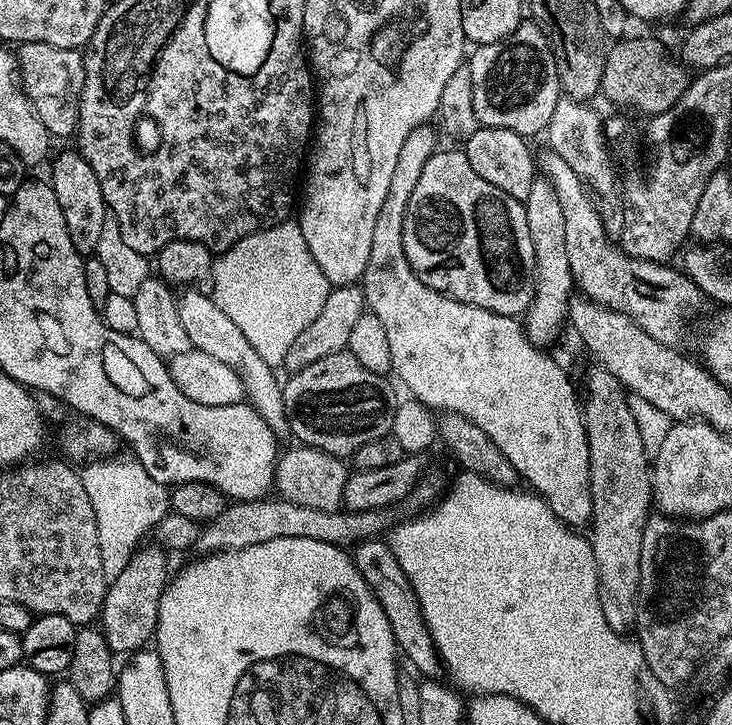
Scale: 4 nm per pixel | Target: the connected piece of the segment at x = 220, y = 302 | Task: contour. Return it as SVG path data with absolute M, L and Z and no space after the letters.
M292 218L282 221L280 224L269 224L266 228L259 228L254 234L242 238L234 246L226 249L225 252L219 253L212 262L211 284L210 295L214 303L242 330L243 334L246 334L247 341L254 346L255 350L258 350L258 354L273 366L283 365L286 358L286 350L290 350L294 338L298 338L298 334L302 334L302 330L306 330L306 326L310 326L310 322L314 322L314 318L318 318L318 314L322 310L322 306L326 302L330 291L326 274L322 274L322 266L318 266L318 262L314 262L314 254L310 254L310 246L306 246L306 238L302 238L300 225Z

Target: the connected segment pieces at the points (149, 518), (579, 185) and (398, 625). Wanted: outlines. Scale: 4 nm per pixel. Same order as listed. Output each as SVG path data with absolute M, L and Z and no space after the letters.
M135 458L116 459L89 460L79 469L82 486L86 486L86 494L90 494L90 506L94 506L98 546L102 546L102 570L109 581L126 570L126 562L130 562L141 545L140 539L147 532L149 535L157 522L170 511L169 489L154 482L154 478L146 474L146 466L139 464Z
M544 150L544 153L539 153L538 168L554 186L562 205L562 215L566 222L566 254L570 261L573 285L594 303L629 316L639 328L646 330L646 334L650 334L650 338L671 348L679 349L680 343L688 336L684 323L687 322L688 315L699 306L700 300L702 301L702 293L698 290L696 283L689 276L684 275L683 271L676 269L675 272L671 268L673 266L671 263L634 258L622 251L619 243L606 234L602 226L602 218L598 218L598 210L594 210L594 202L588 196L588 191L585 190L584 183L580 181L578 174L574 174L573 168L556 152Z
M373 538L362 540L351 549L350 555L357 570L366 578L366 586L374 594L374 598L382 606L386 618L392 627L396 639L396 647L401 653L408 655L408 660L421 672L421 677L436 678L442 672L440 656L436 653L434 642L430 638L430 630L424 624L424 619L418 606L418 596L414 594L414 586L410 586L410 578L398 566L398 558L394 558L391 543L383 539Z

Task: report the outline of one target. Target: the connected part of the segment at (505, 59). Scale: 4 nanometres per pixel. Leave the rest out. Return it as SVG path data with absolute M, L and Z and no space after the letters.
M522 22L511 32L503 42L490 42L489 44L479 45L475 49L476 52L467 57L466 67L470 70L470 79L474 81L474 114L478 114L478 122L485 128L505 128L506 130L514 130L519 136L525 138L533 138L545 131L550 122L550 118L554 114L554 106L558 106L558 102L562 98L562 89L560 86L560 68L556 64L556 53L552 44L548 41L548 35L541 30L540 25L535 22Z

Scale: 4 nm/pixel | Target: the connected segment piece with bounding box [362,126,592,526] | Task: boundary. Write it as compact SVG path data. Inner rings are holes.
M435 127L415 128L410 134L410 138L406 138L406 143L398 154L398 166L394 166L394 175L390 177L390 190L386 190L386 202L382 202L382 210L378 210L378 218L374 218L374 234L370 241L370 262L366 262L366 270L362 281L364 303L367 311L373 312L382 321L382 327L386 330L390 345L392 372L412 391L409 393L415 399L419 400L421 404L425 404L427 408L439 410L441 413L462 414L467 420L474 422L474 426L478 426L478 430L486 430L490 442L494 442L494 446L498 446L498 450L502 450L502 454L506 454L506 458L510 458L510 466L514 466L517 477L523 483L525 480L528 483L525 485L547 502L550 510L554 510L554 514L563 524L569 526L580 526L576 524L587 525L592 519L587 430L584 428L582 400L580 396L579 398L576 397L576 388L572 385L567 370L554 357L547 356L544 353L547 351L543 347L537 346L529 340L528 333L524 331L523 323L517 317L494 314L490 310L482 310L473 304L458 302L448 293L439 292L430 286L426 286L426 282L422 282L422 278L418 278L418 274L414 274L414 270L406 258L406 250L402 242L402 226L406 222L406 206L410 206L410 194L414 194L414 186L418 186L418 177L422 175L422 166L426 166L426 162L430 162L430 158L438 151L436 136L438 137L438 132Z

